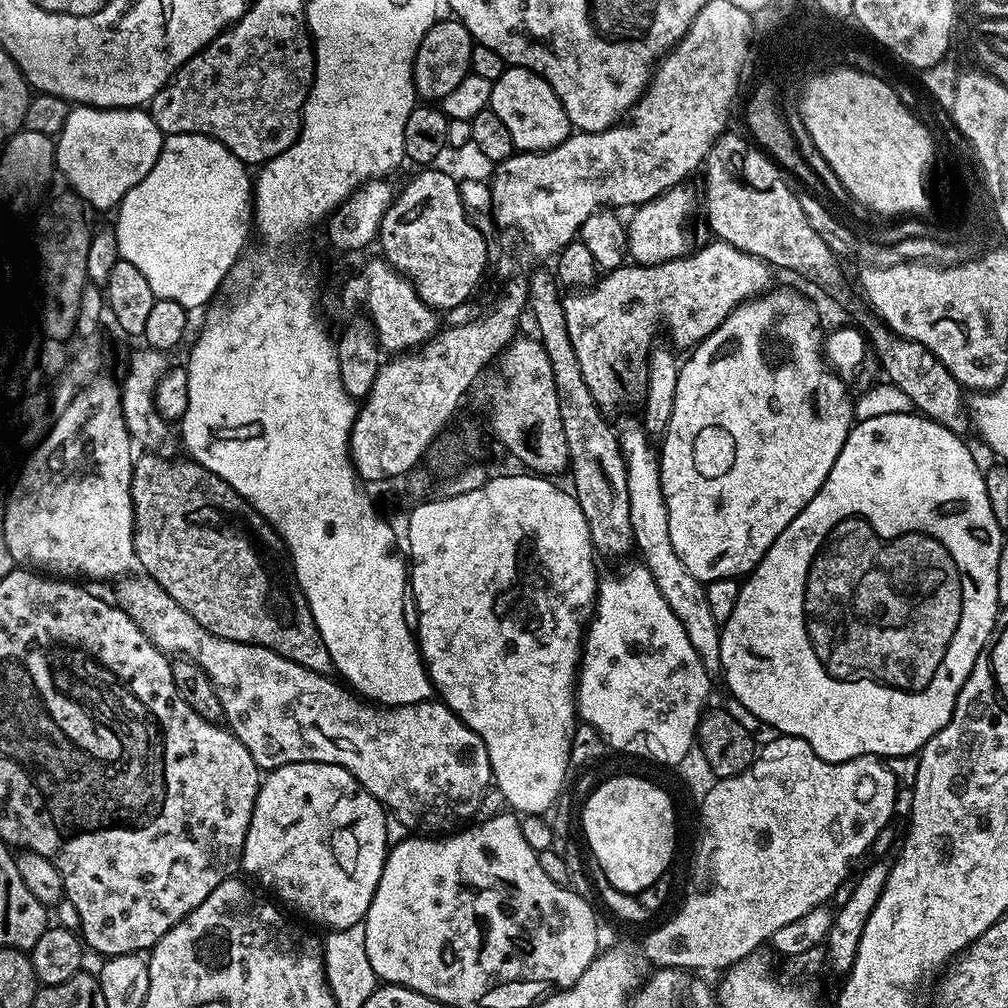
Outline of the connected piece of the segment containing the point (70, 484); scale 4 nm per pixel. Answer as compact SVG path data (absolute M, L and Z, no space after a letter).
M104 396L100 405L84 420L73 436L62 442L60 452L60 488L52 484L52 492L44 496L44 509L28 510L28 496L24 496L26 510L11 510L4 516L2 537L16 562L29 560L37 569L64 578L93 576L96 580L116 578L116 568L128 563L128 506L132 503L133 437L124 421L121 397Z

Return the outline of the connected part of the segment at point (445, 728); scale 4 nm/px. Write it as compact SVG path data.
M147 574L141 575L141 580L130 579L124 578L119 581L121 584L116 588L115 603L140 627L140 632L146 634L146 638L150 638L153 646L165 654L175 654L177 657L190 659L206 672L210 678L210 682L214 686L214 690L218 694L218 698L222 702L222 710L224 711L224 720L226 721L227 727L243 742L246 750L250 750L254 762L261 770L281 768L283 764L297 764L303 760L342 766L375 800L379 800L385 809L392 811L393 808L396 811L397 818L400 819L399 823L404 828L409 826L409 824L420 824L420 808L424 808L424 804L432 804L432 800L436 800L436 808L440 808L440 812L436 812L436 816L428 816L428 820L436 820L436 824L440 824L440 816L444 816L444 804L452 804L452 812L470 812L474 817L476 814L472 811L472 808L475 808L478 813L481 811L482 805L484 804L484 791L487 790L488 784L490 788L490 785L493 783L490 754L486 750L486 746L482 742L480 735L474 730L467 728L449 710L447 704L429 698L423 700L421 704L401 704L399 706L388 707L369 706L359 695L353 694L347 687L344 687L345 689L339 688L334 681L328 680L332 678L329 678L327 675L306 670L302 666L298 666L294 662L282 658L274 650L263 648L257 644L239 644L233 640L212 636L210 630L198 626L198 622L194 622L194 618L190 618L190 614L186 614L186 610L182 610L182 606L178 606L178 602L174 602L174 598L170 598L170 594L166 594L166 590L162 590L162 586L158 586L158 582L154 582Z

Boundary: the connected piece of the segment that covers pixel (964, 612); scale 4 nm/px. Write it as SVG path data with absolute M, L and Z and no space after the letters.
M912 412L906 414L882 414L882 418L859 421L852 431L848 433L846 442L826 478L826 482L818 490L818 494L814 494L814 498L800 511L798 518L794 518L794 522L790 522L790 526L786 526L786 530L782 530L782 534L778 534L778 538L770 546L770 550L766 550L766 554L757 562L756 567L747 573L746 579L740 586L738 602L734 605L734 614L730 614L730 618L720 629L722 677L724 676L725 682L728 683L733 698L740 703L739 707L743 711L757 716L761 725L768 727L769 724L770 727L777 728L775 730L777 733L802 738L812 747L814 754L818 754L818 758L822 758L826 762L841 764L847 760L853 760L855 756L887 758L919 753L920 749L924 747L924 743L931 736L936 736L950 722L958 694L962 690L962 686L968 681L968 675L974 670L977 658L981 652L987 649L988 641L992 638L996 617L999 616L1002 607L998 598L998 554L1006 542L1006 536L1000 533L1003 532L1002 525L998 522L998 518L994 518L994 510L990 510L990 498L986 498L986 482L984 481L981 465L976 465L971 450L962 441L964 440L959 435L952 433L950 429L947 429L945 425L940 424L937 420L928 419L925 415L913 414Z

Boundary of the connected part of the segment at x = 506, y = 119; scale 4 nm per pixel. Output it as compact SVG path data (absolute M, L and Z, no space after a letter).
M505 67L504 73L493 83L490 107L502 118L506 130L510 130L513 149L520 152L547 152L570 135L568 115L562 102L552 87L530 68Z

